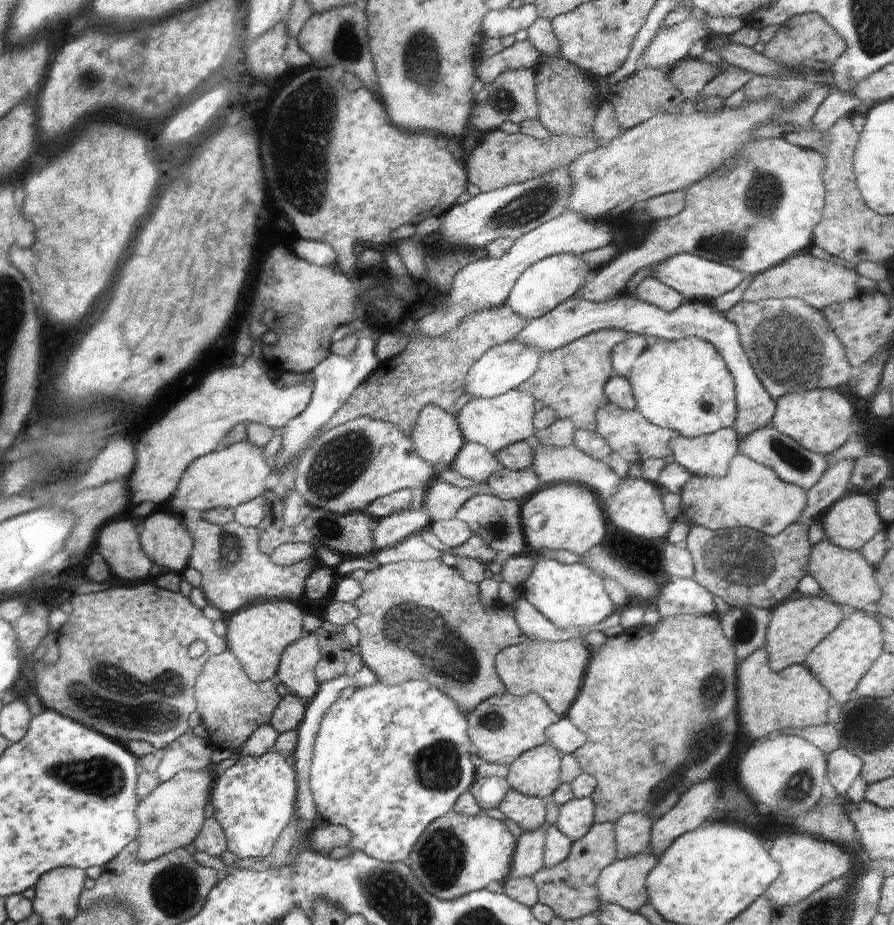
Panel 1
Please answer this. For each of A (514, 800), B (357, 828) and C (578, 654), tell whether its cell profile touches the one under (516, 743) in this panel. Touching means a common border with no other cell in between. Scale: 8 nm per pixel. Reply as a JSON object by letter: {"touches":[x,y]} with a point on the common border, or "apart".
{"A":"apart","B":{"touches":[470,734]},"C":{"touches":[540,696]}}

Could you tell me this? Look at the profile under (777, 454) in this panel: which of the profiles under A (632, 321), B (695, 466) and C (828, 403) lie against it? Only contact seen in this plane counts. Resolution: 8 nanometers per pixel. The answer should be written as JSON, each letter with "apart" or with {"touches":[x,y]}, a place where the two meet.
{"A":{"touches":[755,429]},"B":{"touches":[738,445]},"C":{"touches":[797,442]}}

